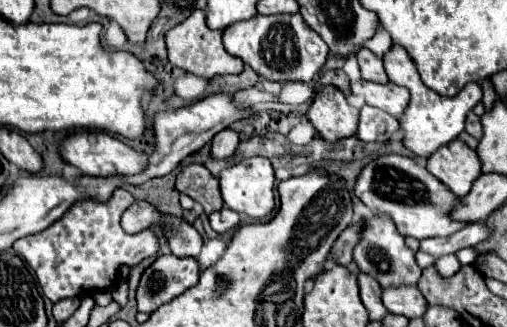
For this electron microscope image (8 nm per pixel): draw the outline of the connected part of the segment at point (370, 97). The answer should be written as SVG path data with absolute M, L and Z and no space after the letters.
M368 80L352 82L352 94L362 96L368 106L380 108L394 118L400 118L404 114L406 106L410 104L410 92L404 86L394 86L392 82L388 84L376 84Z

